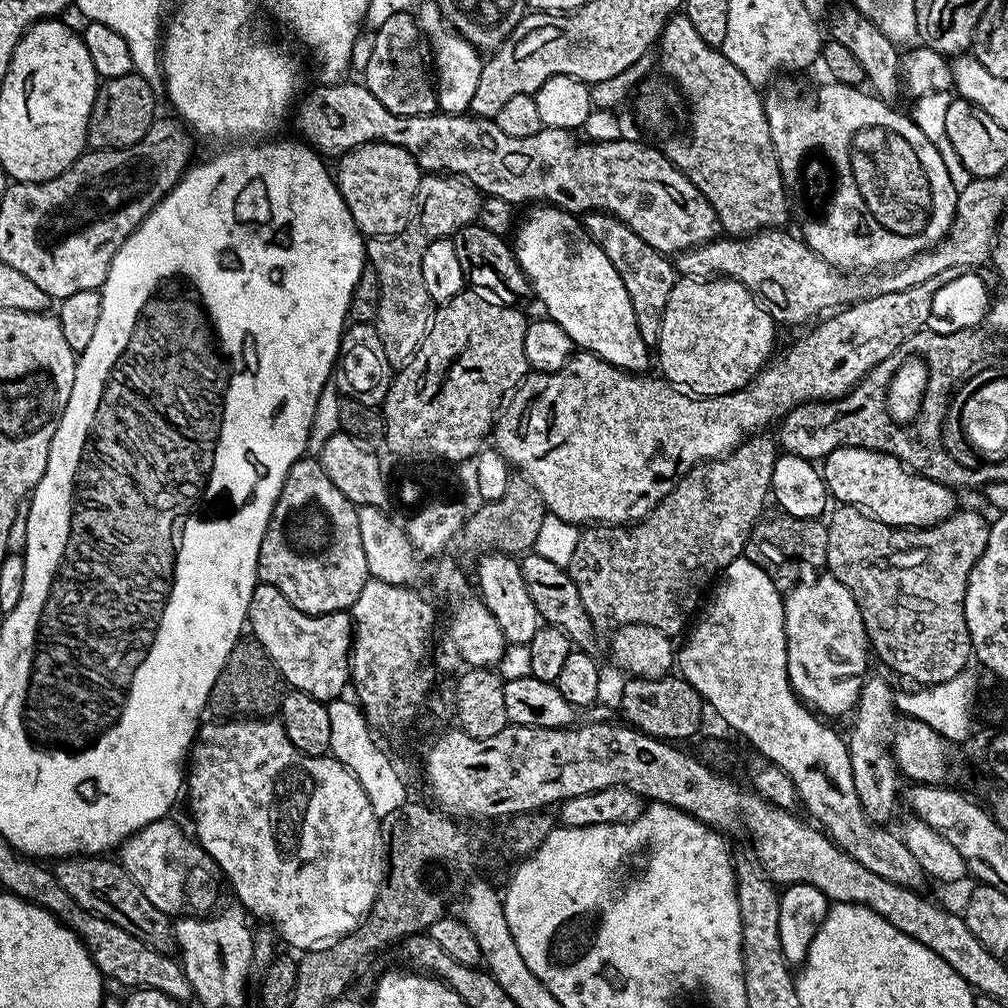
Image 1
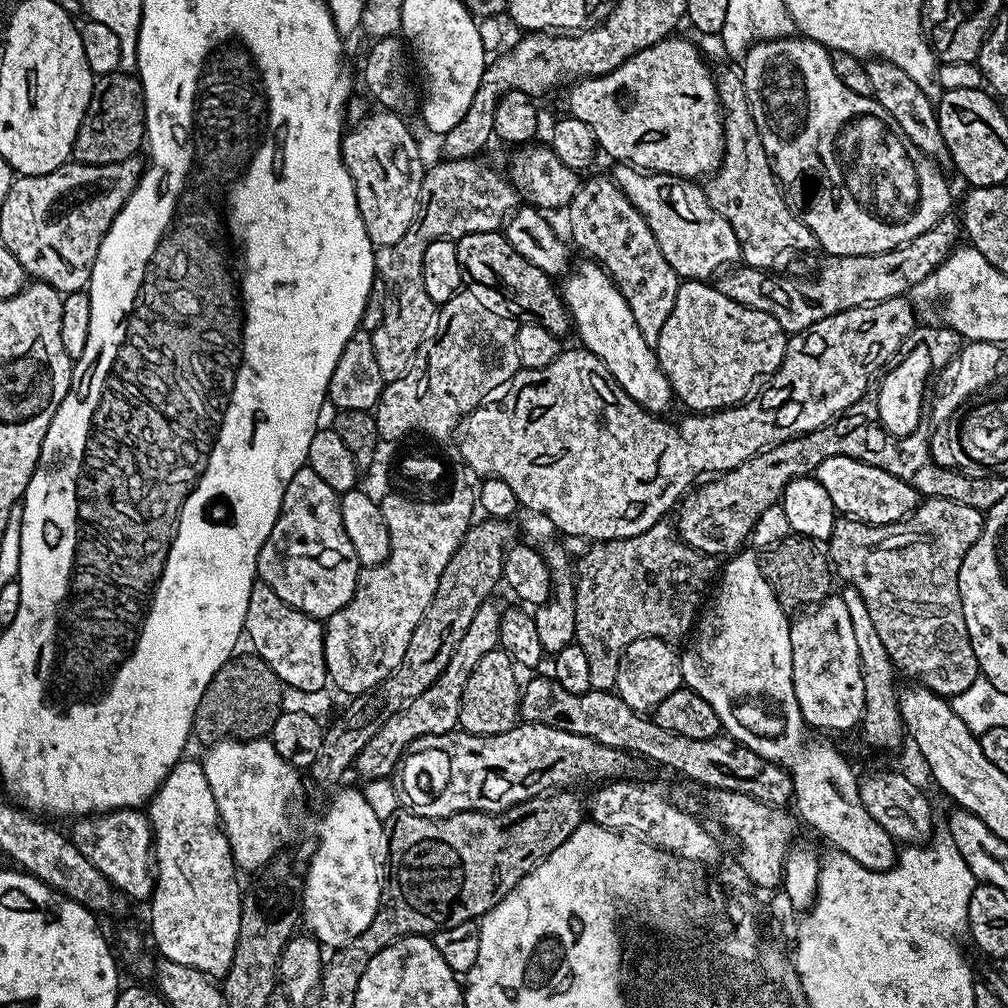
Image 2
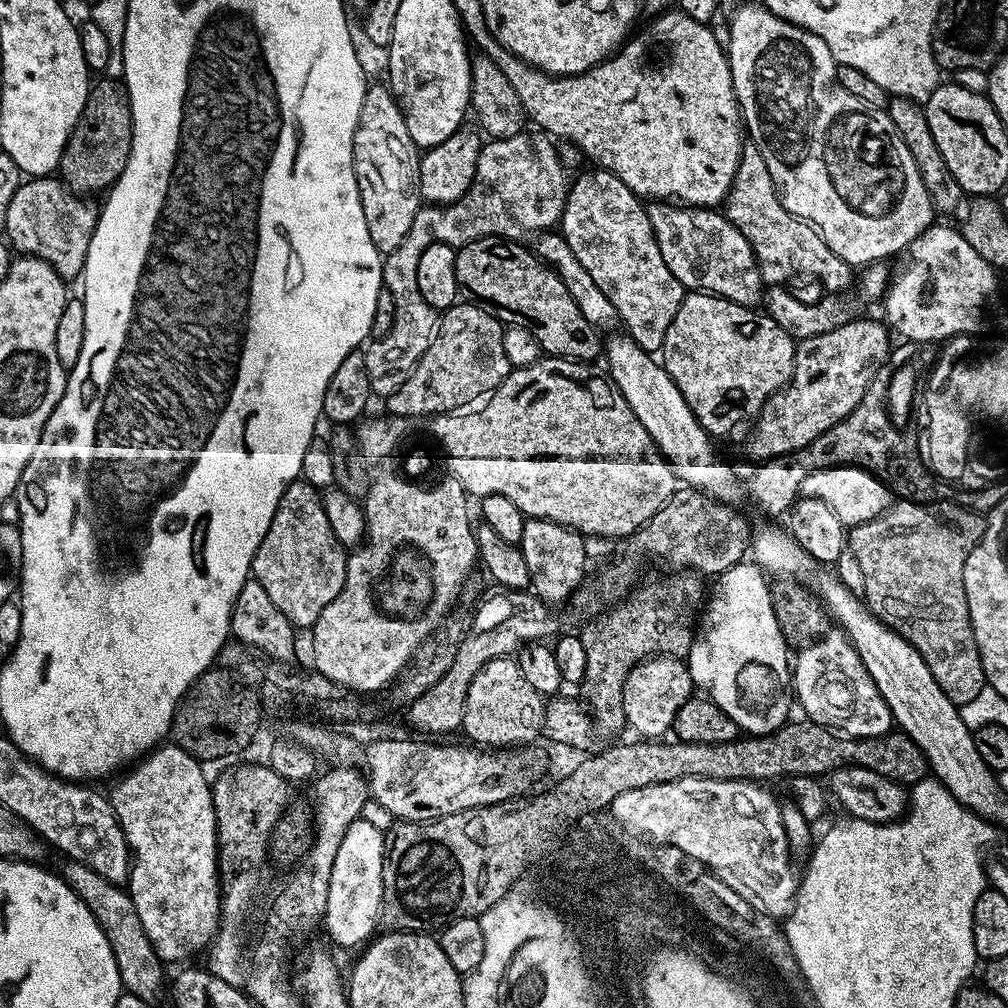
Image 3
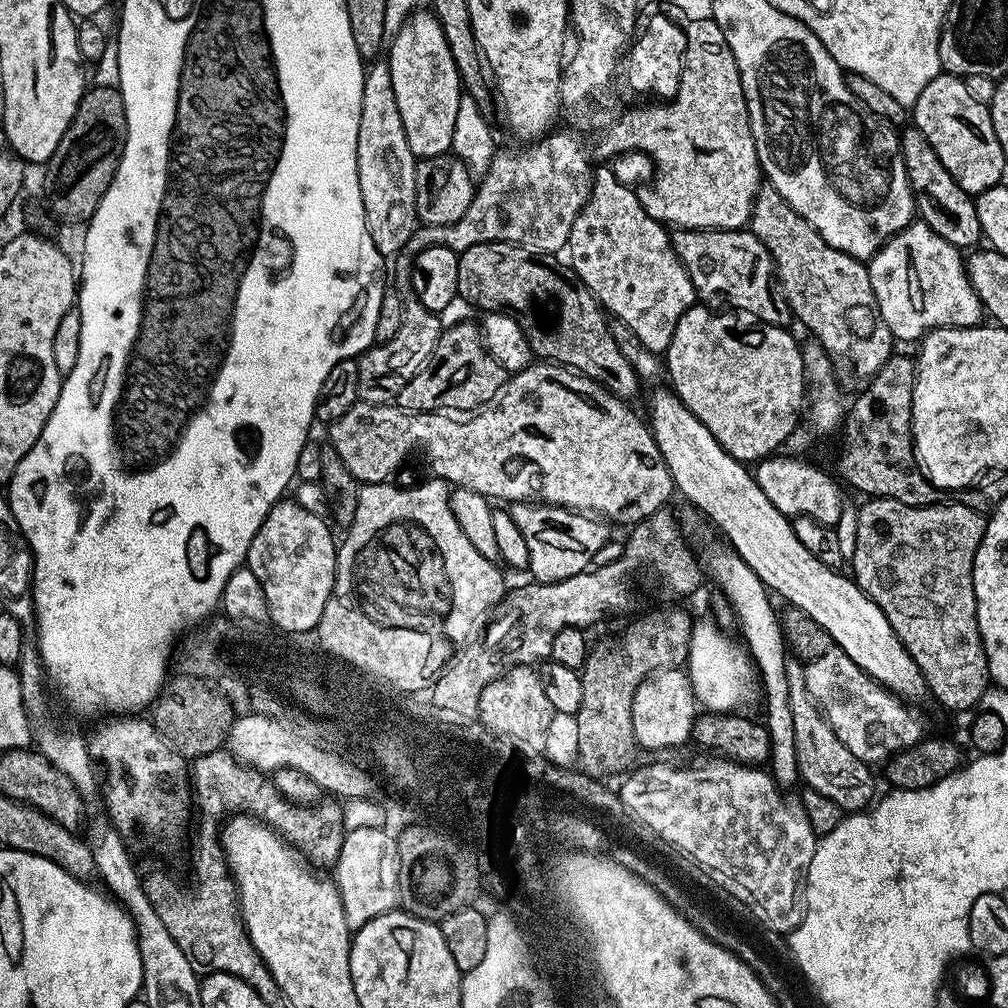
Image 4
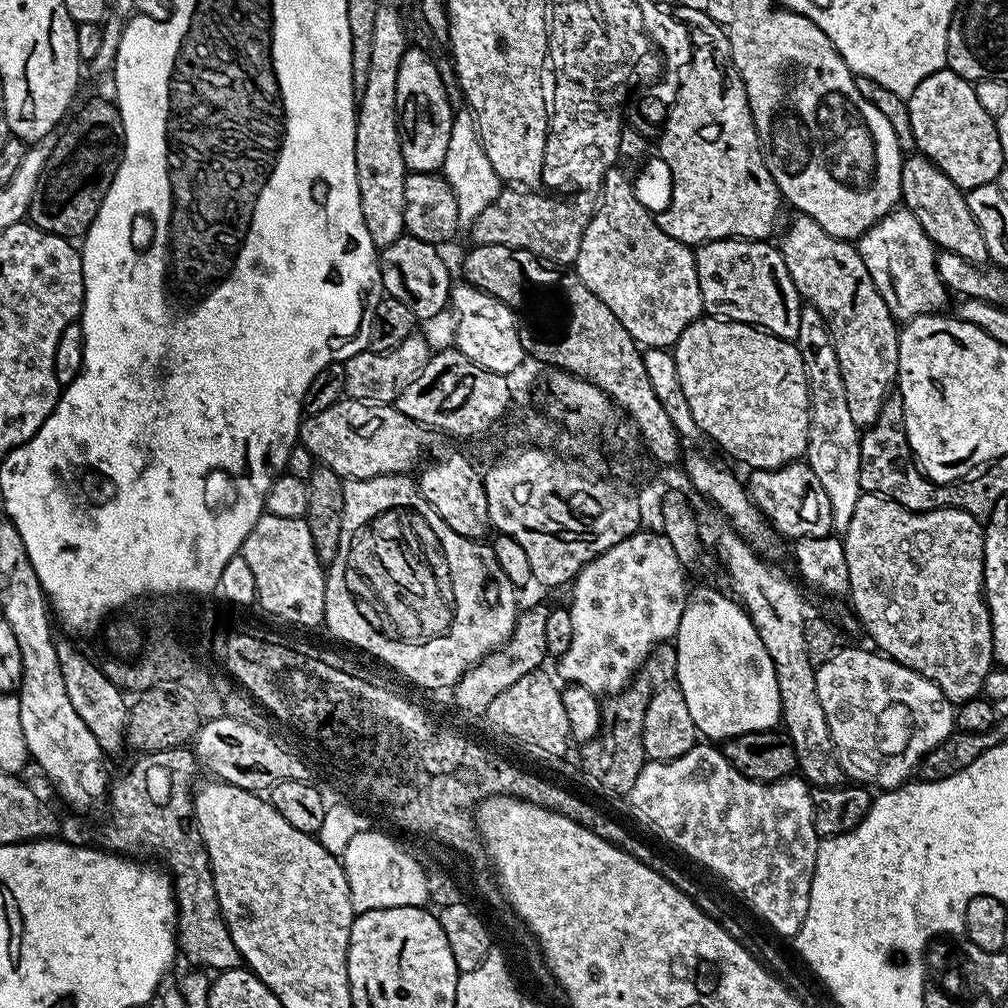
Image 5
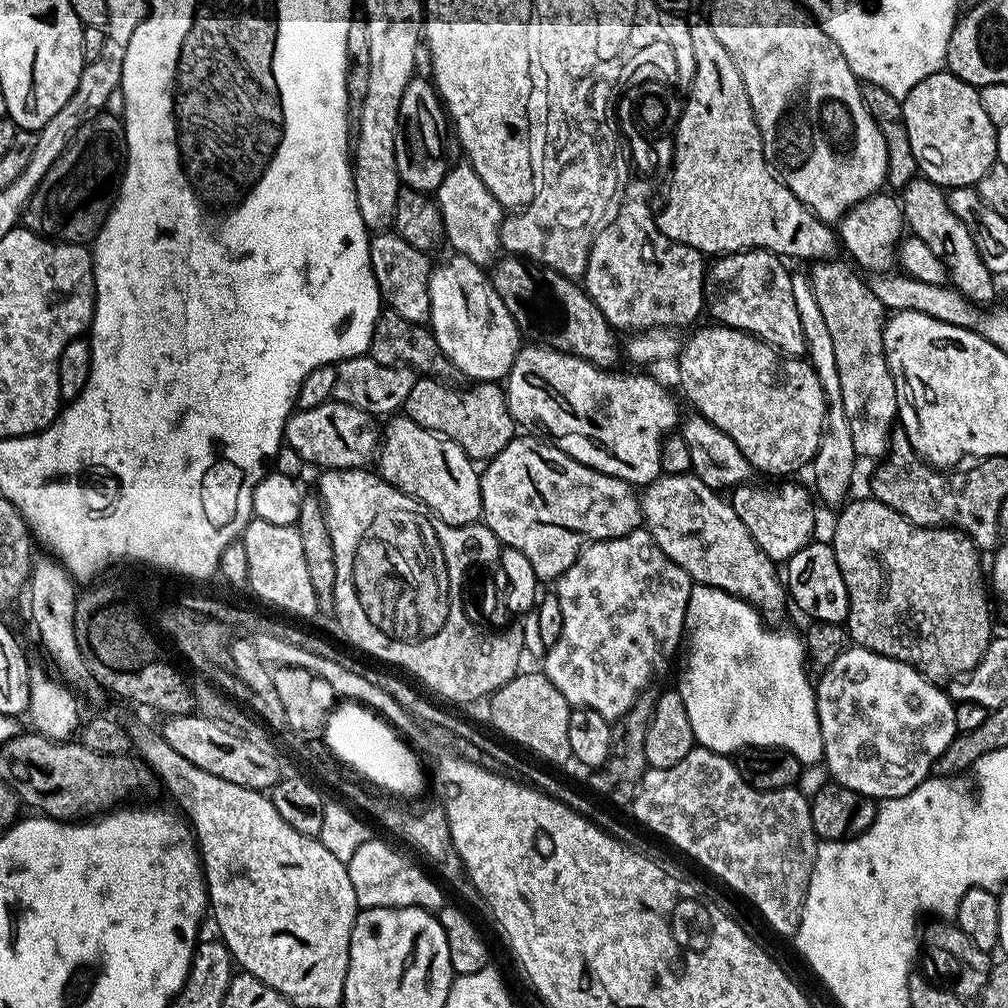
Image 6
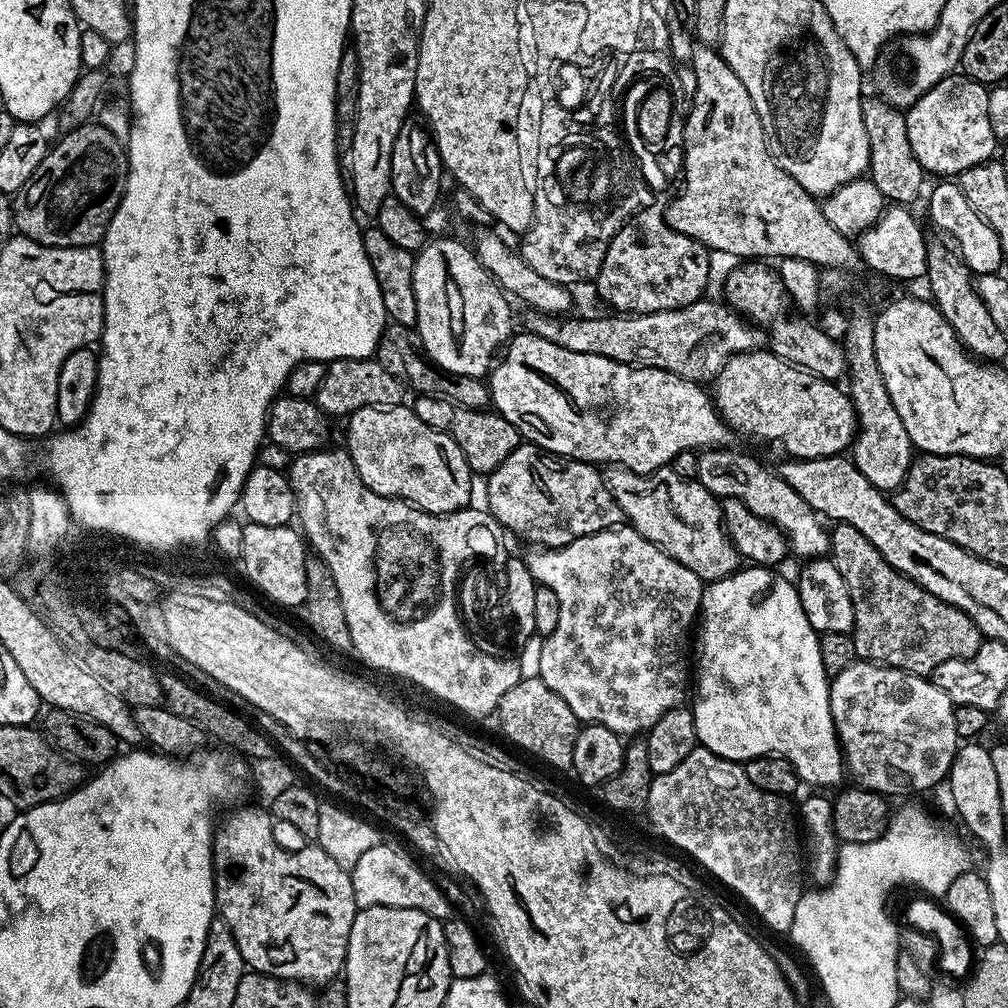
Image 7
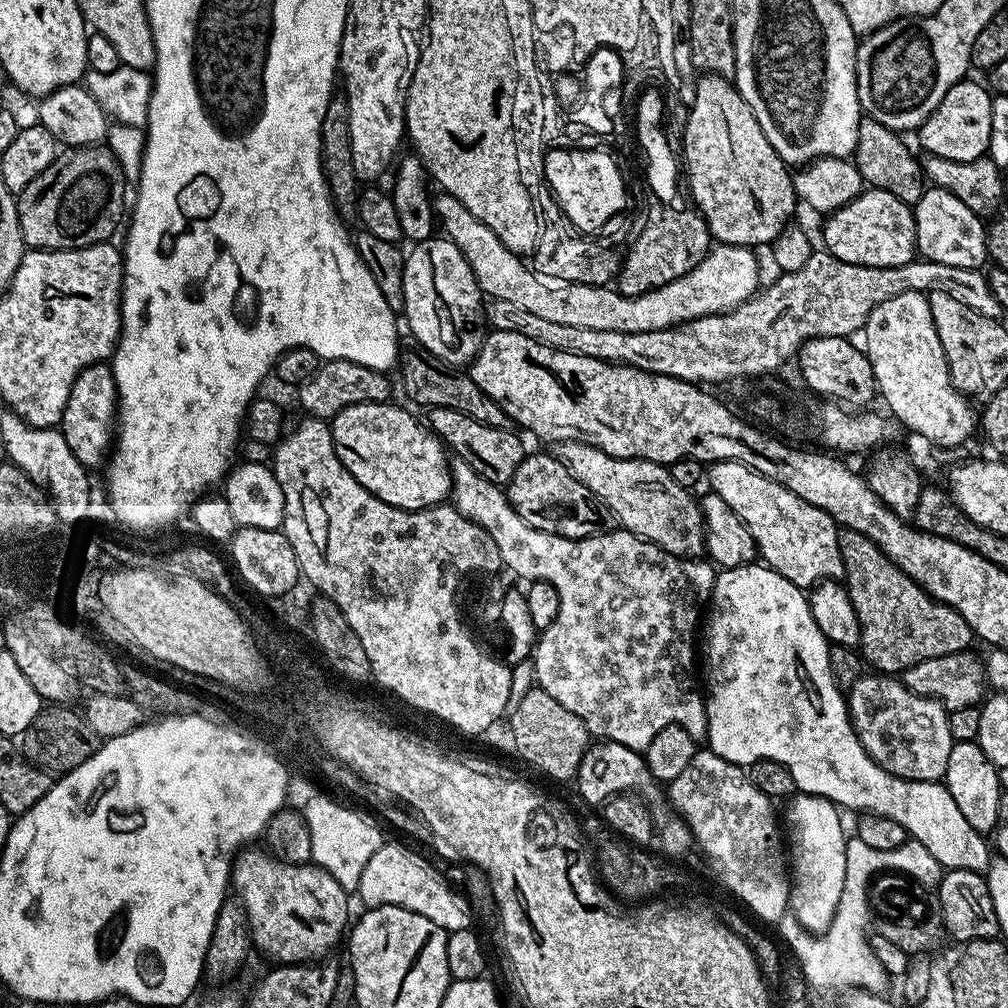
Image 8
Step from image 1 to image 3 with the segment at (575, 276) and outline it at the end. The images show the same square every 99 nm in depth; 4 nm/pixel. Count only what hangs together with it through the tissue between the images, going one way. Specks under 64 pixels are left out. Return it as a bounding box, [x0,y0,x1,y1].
[606,334,740,500]

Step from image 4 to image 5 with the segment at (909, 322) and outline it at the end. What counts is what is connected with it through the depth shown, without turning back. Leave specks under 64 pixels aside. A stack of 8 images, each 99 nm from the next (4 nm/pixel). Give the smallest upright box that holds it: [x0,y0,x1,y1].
[858,208,950,322]

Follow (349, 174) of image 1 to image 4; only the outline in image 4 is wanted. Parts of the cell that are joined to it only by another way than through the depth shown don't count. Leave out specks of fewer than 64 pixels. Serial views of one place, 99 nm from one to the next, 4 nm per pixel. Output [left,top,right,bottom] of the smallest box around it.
[356,62,418,257]

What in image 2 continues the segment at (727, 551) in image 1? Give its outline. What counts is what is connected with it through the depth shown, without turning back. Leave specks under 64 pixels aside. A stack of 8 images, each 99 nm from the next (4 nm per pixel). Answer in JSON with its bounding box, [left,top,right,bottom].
[574,522,718,692]

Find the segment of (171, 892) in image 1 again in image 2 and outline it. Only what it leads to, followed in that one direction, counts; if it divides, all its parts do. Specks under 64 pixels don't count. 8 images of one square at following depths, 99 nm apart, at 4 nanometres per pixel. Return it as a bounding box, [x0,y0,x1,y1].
[70,808,154,901]

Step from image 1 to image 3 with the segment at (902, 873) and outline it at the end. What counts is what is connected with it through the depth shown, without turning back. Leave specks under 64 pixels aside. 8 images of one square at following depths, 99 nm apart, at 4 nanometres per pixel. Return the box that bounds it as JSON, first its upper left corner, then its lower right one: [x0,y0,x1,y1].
[686,562,794,736]

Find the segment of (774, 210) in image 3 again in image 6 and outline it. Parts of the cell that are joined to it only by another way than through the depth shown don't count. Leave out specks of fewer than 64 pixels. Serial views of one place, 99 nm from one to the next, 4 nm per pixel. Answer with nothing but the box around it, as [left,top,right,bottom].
[810,258,898,462]

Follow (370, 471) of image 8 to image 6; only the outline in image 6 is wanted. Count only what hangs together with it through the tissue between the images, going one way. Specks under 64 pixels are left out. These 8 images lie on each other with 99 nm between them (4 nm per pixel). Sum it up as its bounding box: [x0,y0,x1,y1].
[376,414,483,525]

